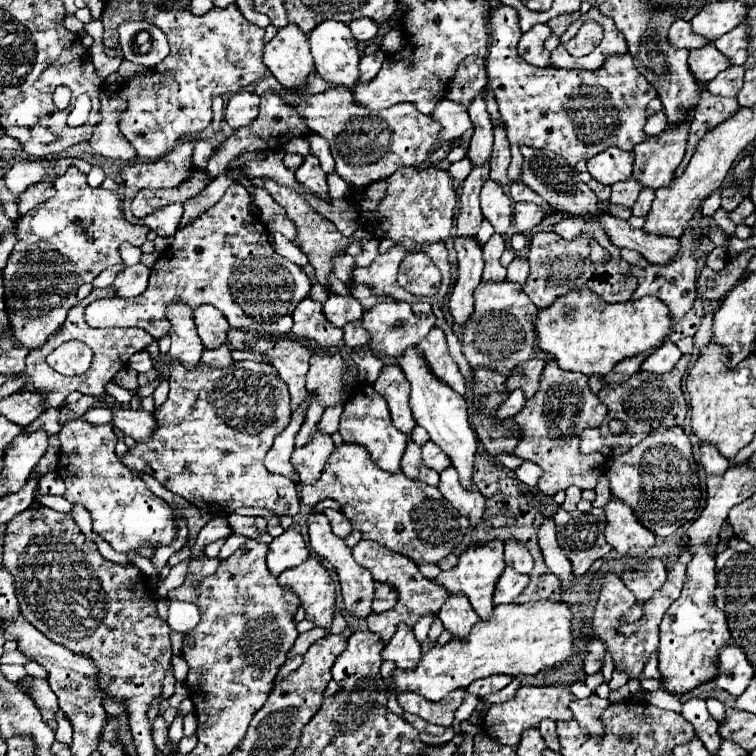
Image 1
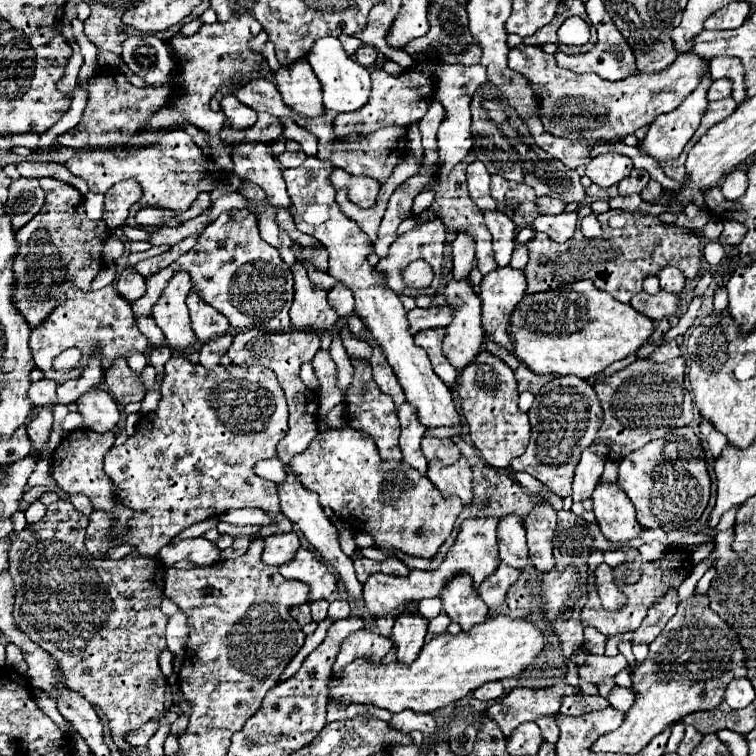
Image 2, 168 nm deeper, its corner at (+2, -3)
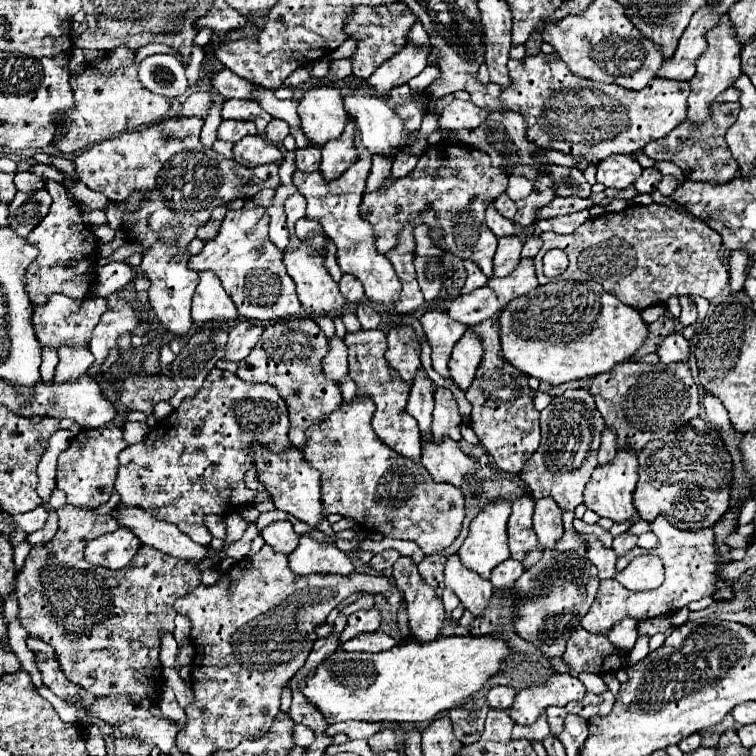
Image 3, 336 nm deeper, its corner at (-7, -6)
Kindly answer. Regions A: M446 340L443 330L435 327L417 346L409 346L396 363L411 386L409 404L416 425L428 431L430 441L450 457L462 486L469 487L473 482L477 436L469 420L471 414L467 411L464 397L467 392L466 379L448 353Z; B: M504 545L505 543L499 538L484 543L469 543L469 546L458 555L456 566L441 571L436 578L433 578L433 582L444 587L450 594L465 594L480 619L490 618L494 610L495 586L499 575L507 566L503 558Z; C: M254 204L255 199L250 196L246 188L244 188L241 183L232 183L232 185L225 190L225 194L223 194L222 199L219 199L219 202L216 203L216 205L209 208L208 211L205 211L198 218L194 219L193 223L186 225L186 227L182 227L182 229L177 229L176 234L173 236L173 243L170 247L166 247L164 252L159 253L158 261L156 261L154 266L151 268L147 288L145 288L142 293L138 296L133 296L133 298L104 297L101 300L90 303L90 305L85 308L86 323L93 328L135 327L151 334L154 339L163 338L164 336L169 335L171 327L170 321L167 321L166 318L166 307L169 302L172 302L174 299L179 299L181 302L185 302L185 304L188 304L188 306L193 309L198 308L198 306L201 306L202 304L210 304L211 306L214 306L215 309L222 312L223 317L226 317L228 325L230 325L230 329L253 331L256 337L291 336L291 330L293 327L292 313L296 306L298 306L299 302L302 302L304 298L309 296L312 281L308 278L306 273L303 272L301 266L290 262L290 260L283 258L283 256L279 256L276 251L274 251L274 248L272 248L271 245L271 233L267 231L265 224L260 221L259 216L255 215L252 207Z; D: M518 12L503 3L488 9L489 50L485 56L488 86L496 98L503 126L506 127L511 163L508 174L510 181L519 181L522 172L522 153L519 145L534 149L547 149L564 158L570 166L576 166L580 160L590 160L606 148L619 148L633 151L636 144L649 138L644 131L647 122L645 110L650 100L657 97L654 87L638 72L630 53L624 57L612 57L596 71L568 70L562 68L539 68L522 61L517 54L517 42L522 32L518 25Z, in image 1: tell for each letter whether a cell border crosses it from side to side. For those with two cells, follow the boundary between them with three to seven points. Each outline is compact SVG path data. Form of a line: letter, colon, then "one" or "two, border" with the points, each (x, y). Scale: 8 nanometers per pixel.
A: two, border (416, 347), (422, 352), (422, 356), (431, 371), (455, 391), (463, 395)
B: one
C: one
D: one

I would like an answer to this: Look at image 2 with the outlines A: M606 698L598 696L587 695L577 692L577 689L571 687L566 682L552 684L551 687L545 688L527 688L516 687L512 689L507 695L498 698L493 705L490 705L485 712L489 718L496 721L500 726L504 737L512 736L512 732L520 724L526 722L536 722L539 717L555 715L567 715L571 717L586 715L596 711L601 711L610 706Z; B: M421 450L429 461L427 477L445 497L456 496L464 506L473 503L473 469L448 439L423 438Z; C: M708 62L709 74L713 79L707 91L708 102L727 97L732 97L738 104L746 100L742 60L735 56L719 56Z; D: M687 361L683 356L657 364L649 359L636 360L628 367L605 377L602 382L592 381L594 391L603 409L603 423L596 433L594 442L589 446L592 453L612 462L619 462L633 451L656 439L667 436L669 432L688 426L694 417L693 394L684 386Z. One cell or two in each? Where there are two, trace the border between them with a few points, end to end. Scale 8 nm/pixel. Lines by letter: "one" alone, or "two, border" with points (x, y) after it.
A: two, border (576, 693), (569, 694), (561, 699), (558, 709), (559, 713)
B: two, border (460, 456), (447, 465), (436, 459), (429, 461)
C: two, border (713, 80), (723, 77), (728, 79), (730, 81), (731, 96)
D: one

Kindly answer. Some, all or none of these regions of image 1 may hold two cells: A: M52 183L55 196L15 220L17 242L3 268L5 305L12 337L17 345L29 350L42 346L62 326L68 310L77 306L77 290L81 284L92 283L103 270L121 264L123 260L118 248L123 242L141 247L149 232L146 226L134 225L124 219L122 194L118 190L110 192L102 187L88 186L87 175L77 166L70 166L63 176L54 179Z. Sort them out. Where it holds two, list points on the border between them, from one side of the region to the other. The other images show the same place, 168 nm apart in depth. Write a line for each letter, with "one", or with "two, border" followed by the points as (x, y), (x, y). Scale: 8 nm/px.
A: one

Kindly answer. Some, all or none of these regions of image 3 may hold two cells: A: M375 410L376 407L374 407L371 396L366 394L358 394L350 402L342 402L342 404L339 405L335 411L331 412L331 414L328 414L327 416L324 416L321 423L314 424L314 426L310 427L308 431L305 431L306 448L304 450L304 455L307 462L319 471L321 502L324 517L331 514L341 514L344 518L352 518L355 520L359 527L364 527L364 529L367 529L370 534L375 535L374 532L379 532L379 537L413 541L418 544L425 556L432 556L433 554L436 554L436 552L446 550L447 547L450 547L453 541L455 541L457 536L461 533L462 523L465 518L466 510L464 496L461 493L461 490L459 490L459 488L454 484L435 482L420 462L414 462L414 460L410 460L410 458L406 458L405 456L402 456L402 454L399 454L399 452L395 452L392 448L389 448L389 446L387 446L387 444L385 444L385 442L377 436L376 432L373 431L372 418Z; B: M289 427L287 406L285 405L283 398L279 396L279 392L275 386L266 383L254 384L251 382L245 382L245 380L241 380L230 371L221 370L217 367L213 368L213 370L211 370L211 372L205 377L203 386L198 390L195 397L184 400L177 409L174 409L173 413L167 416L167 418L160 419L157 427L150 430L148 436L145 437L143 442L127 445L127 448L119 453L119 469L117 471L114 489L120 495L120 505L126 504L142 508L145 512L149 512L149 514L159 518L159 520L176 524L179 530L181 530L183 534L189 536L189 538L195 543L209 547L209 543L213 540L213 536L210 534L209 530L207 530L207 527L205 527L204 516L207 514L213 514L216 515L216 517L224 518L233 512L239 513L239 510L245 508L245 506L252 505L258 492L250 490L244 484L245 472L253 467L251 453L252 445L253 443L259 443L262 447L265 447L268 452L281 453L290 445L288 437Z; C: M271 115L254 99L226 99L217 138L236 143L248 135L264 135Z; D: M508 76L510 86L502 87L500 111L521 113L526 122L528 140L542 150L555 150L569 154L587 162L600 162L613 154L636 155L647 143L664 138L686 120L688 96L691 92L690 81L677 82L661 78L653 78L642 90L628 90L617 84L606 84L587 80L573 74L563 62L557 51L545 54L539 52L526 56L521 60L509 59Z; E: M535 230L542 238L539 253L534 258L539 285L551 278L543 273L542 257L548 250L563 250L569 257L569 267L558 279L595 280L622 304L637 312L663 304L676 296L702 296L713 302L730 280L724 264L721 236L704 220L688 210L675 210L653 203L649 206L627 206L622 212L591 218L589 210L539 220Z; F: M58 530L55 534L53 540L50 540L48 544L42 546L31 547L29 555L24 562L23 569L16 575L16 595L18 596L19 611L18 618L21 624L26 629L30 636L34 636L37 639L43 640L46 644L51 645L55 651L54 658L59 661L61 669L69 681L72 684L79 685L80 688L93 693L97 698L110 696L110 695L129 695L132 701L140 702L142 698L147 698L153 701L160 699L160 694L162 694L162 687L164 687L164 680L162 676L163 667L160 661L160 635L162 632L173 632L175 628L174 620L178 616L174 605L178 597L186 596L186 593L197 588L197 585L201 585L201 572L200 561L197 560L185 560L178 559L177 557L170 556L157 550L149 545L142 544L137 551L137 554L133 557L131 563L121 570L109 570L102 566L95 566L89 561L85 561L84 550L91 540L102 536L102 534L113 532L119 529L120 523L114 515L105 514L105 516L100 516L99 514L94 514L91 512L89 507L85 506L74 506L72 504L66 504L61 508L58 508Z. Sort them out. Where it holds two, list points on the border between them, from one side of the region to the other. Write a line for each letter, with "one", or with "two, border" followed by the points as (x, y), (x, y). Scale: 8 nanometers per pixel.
A: one
B: one
C: two, border (222, 120), (249, 120), (255, 125), (258, 134)
D: one
E: two, border (591, 218), (581, 223), (569, 233), (557, 233), (550, 230), (540, 230), (538, 232)
F: one

